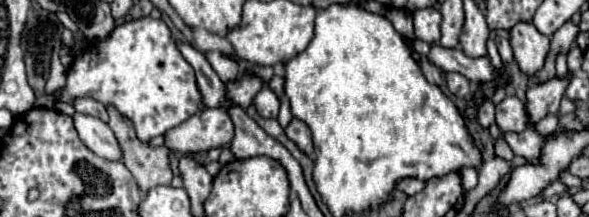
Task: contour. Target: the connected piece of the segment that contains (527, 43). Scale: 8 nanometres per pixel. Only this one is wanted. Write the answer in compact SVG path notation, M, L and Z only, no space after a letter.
M517 23L517 27L511 29L511 47L515 61L519 63L519 69L529 77L535 77L535 73L543 69L549 43L551 39L541 35L531 23Z

